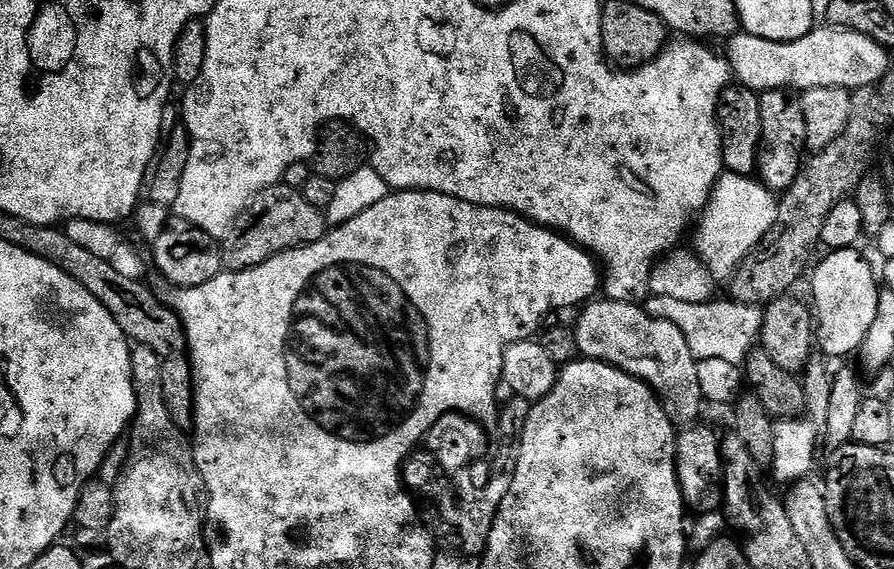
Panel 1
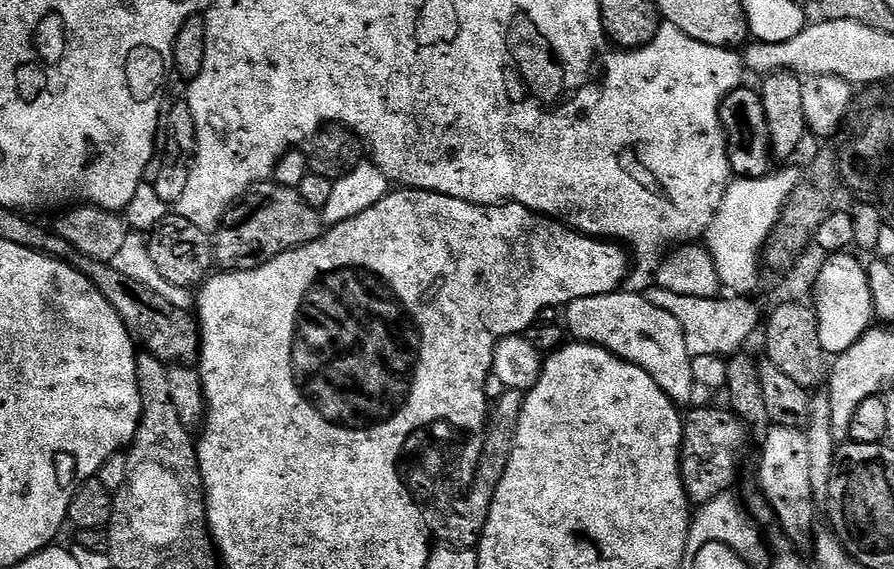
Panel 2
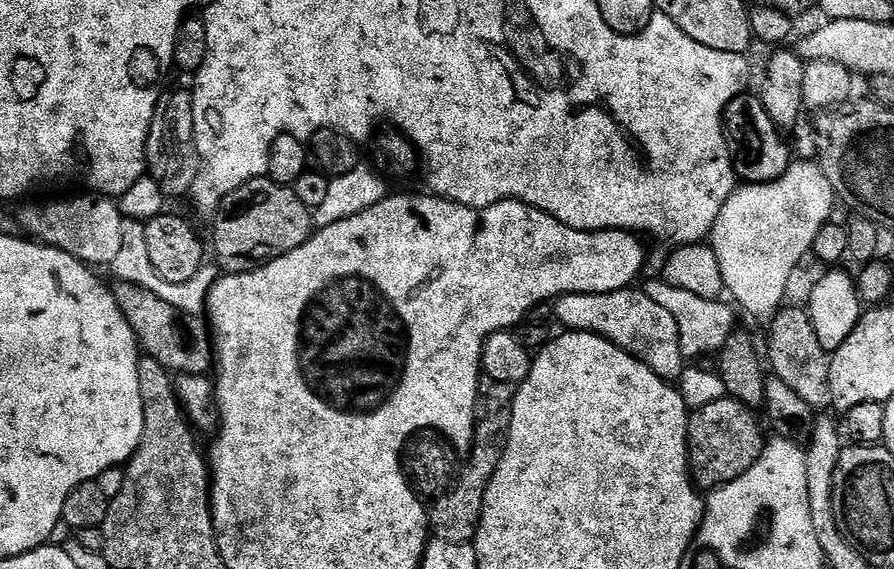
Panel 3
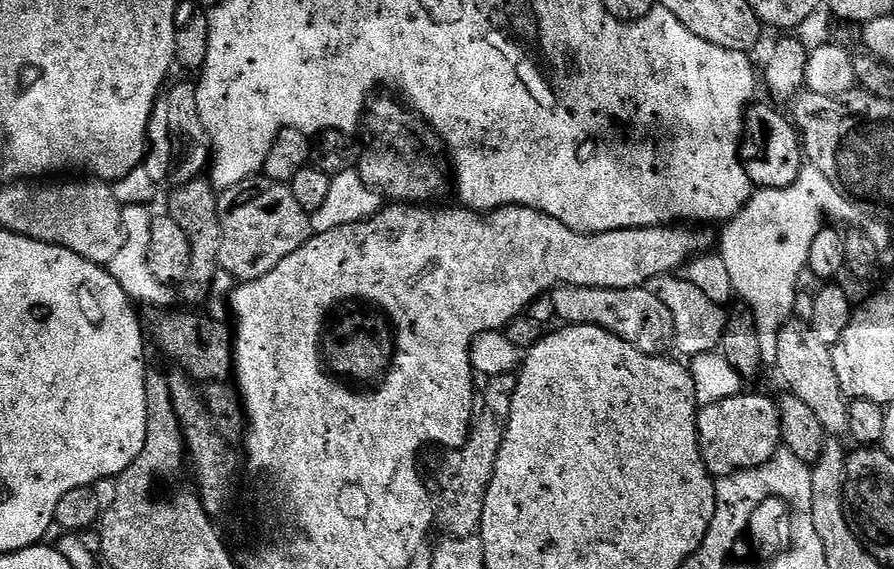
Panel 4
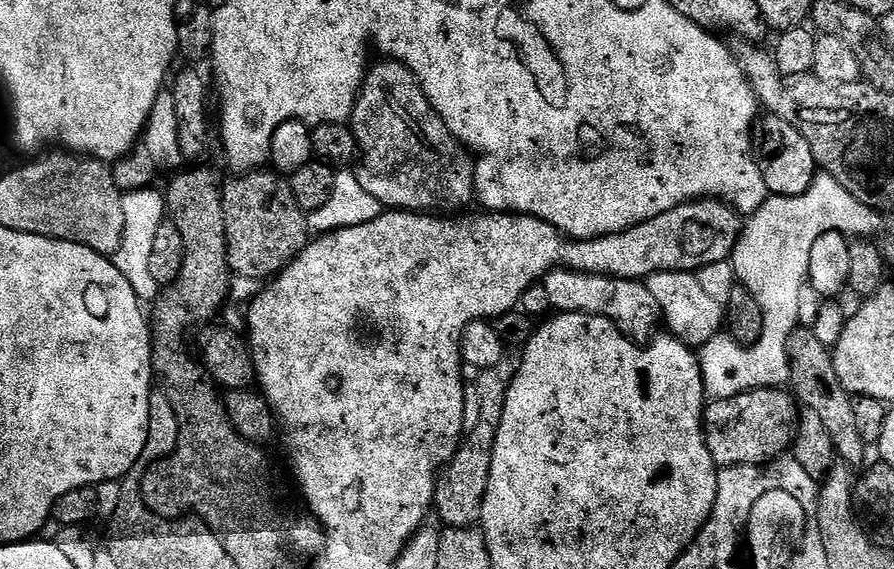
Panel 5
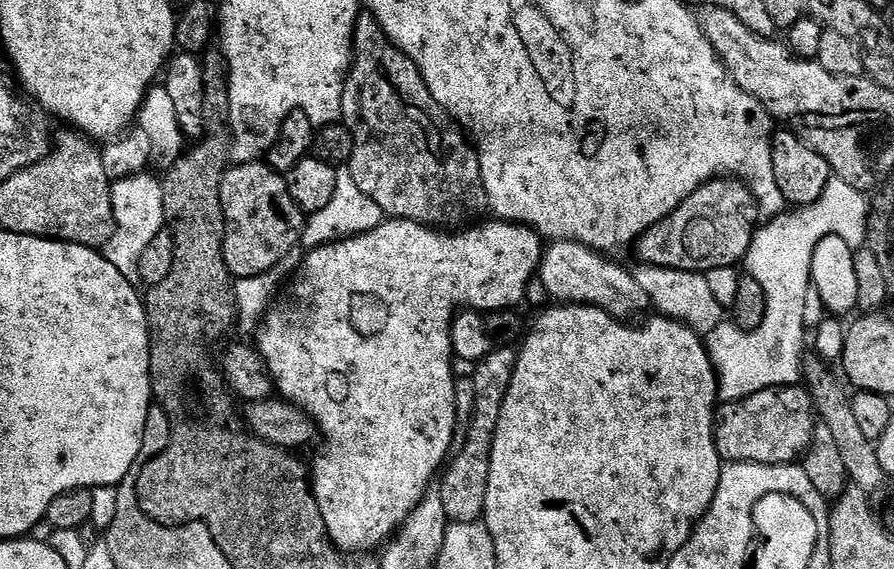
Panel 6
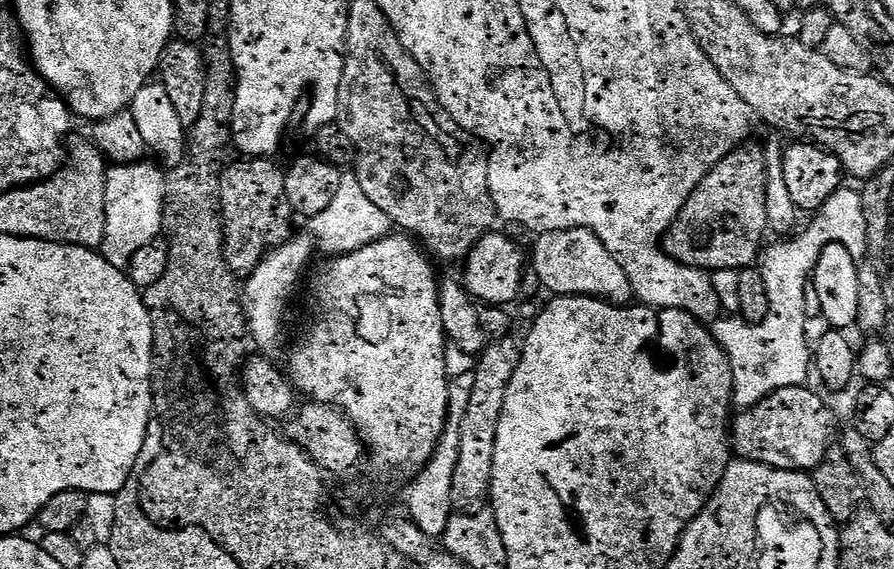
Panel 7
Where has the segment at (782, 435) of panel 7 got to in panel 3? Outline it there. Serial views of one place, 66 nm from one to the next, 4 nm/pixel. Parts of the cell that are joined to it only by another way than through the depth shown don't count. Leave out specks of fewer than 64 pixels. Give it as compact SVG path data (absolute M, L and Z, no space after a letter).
M731 398L710 402L689 415L688 463L692 470L692 479L701 489L721 488L724 484L734 482L734 478L742 478L742 474L746 474L746 470L750 470L750 466L758 462L766 443L766 435L764 436L765 425L762 420L760 425L760 420L756 416L759 415L753 409Z

